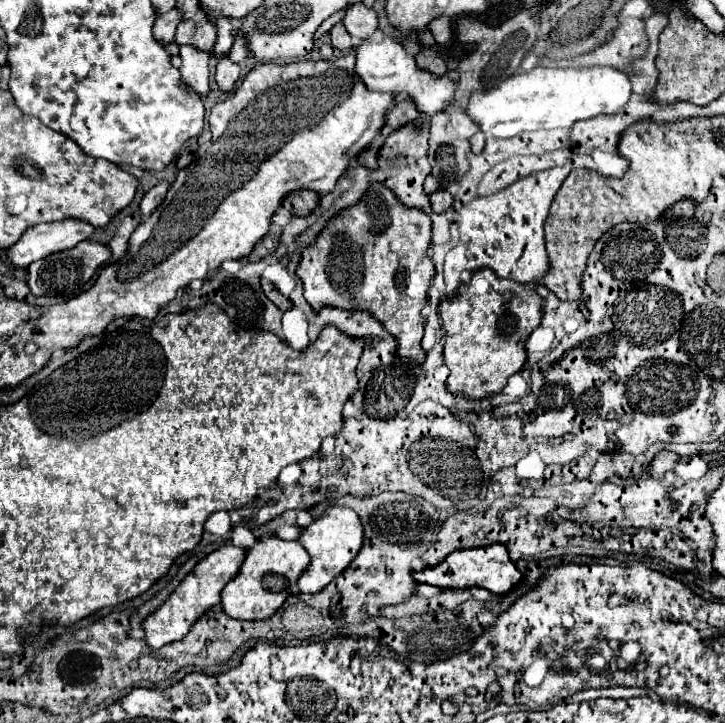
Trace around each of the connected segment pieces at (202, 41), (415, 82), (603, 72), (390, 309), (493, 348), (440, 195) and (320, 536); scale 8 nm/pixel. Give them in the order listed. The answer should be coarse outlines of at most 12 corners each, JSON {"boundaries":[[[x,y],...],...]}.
{"boundaries":[[[211,22],[177,26],[175,44],[189,44],[203,52],[213,48]],[[387,34],[355,46],[369,90],[415,100],[427,116],[457,82],[419,70]],[[539,66],[473,94],[481,132],[509,138],[615,114],[611,66]],[[373,184],[303,250],[315,312],[421,348],[431,218]],[[481,268],[441,300],[447,388],[499,394],[541,324],[535,284]],[[447,190],[429,196],[435,212],[451,208],[453,198]],[[333,506],[301,544],[313,564],[297,586],[319,594],[357,558],[363,524]]]}

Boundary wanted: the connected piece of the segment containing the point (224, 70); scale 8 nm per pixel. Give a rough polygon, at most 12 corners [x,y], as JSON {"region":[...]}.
{"region":[[223,58],[217,64],[219,90],[231,92],[239,80],[239,66]]}

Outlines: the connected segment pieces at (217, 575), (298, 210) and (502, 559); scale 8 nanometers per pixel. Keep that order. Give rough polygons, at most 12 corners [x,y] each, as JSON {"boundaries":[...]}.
{"boundaries":[[[247,548],[205,556],[145,622],[147,644],[183,640],[221,604]],[[293,192],[283,208],[307,216],[319,206],[317,192]],[[503,544],[457,550],[415,572],[439,588],[505,596],[523,580]]]}

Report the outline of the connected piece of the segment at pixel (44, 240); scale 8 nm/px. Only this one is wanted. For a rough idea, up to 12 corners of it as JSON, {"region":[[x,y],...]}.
{"region":[[83,220],[37,224],[7,248],[15,268],[77,246]]}

